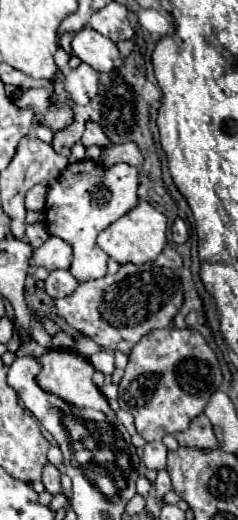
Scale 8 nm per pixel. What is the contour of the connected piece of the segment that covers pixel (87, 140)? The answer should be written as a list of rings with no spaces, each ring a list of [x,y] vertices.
[[[90,122],[86,132],[84,132],[84,136],[82,136],[82,144],[84,146],[92,146],[92,144],[108,146],[110,140],[108,140],[108,136],[104,134],[104,130],[102,130],[102,126],[98,122]]]

